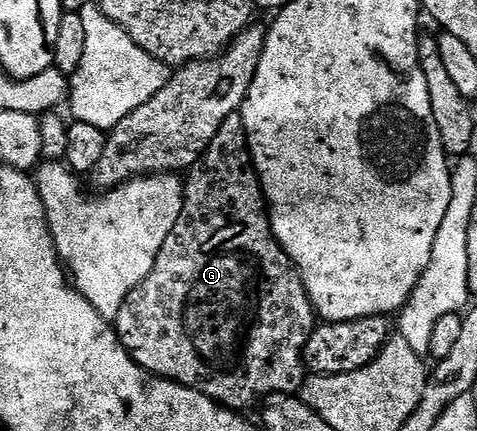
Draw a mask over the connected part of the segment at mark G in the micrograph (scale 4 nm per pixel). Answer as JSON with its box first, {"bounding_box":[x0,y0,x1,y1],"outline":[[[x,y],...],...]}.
{"bounding_box":[113,112,317,410],"outline":[[[239,112],[229,114],[229,118],[221,122],[221,130],[213,134],[213,142],[209,142],[205,154],[201,154],[198,162],[189,169],[189,176],[191,181],[188,179],[183,185],[183,209],[169,238],[165,238],[165,246],[161,246],[161,250],[155,255],[153,270],[149,270],[145,282],[137,285],[129,294],[129,298],[125,298],[121,310],[115,315],[113,327],[119,341],[125,346],[127,353],[143,367],[144,372],[151,376],[159,376],[163,380],[172,380],[181,386],[189,386],[205,394],[210,400],[222,404],[224,408],[247,410],[243,408],[251,408],[255,403],[256,407],[269,396],[289,396],[298,393],[305,379],[303,351],[305,344],[309,342],[309,334],[313,334],[317,317],[309,294],[301,282],[301,274],[296,270],[289,254],[285,254],[271,229],[271,213],[267,207],[267,198],[263,194],[263,187],[247,145],[245,122]]]}

